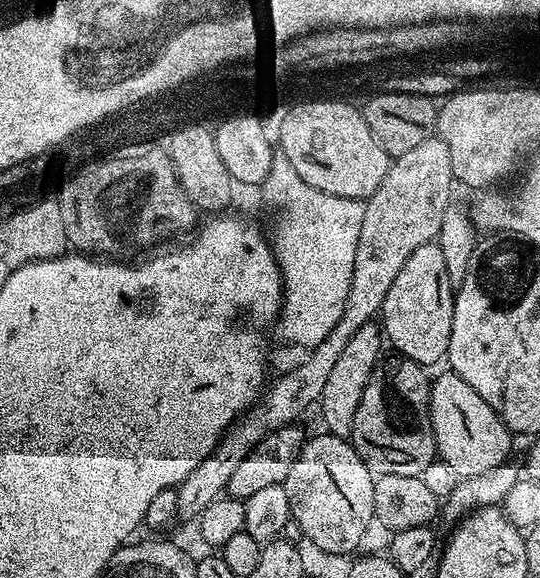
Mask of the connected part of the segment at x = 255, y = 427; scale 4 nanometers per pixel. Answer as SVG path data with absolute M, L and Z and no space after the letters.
M436 135L428 137L424 143L412 147L404 155L395 158L385 173L380 187L365 202L364 220L356 245L353 263L352 283L349 285L348 299L339 323L328 336L315 345L303 365L280 376L261 401L242 415L226 430L217 447L206 456L187 479L176 487L176 515L190 522L200 516L210 503L218 499L226 490L229 479L240 462L259 444L267 434L284 425L293 424L312 404L321 400L324 385L328 381L341 351L359 327L369 324L380 312L383 301L392 282L396 279L404 262L417 247L433 242L439 233L445 209L450 204L450 187L453 183L451 161L448 159L447 145Z

